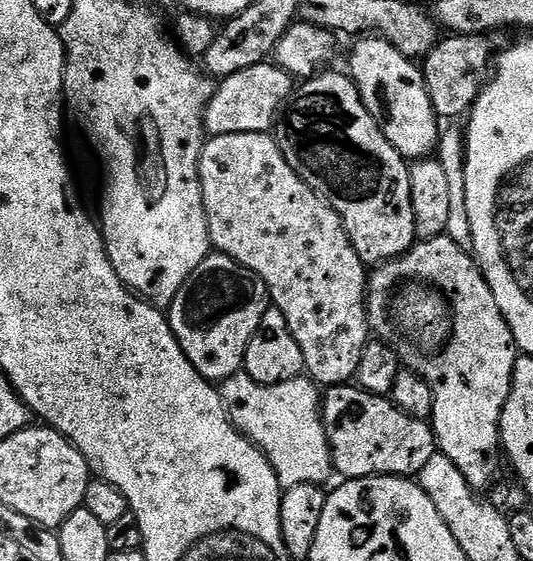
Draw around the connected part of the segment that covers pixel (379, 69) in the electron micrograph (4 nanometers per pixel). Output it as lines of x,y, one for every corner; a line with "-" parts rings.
362,38
350,56
348,75
358,87
362,104
376,118
384,138
408,162
425,160
435,155
440,135
440,117
434,112
432,98
428,98
422,69
396,46
381,38

